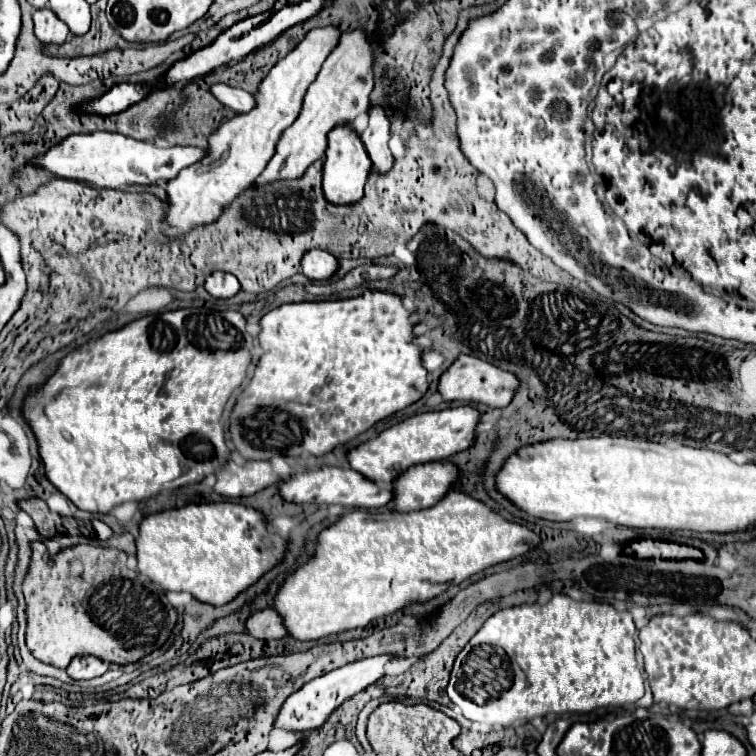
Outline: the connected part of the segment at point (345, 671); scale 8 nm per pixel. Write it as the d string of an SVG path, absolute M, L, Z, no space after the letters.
M387 655L381 657L371 657L365 661L355 661L349 663L341 669L335 669L323 677L313 679L311 683L305 683L299 691L295 691L293 695L289 695L279 711L279 715L275 717L275 729L283 729L287 733L303 733L309 729L317 729L325 723L325 719L347 699L351 699L355 693L363 691L367 685L375 683L377 679L381 679L385 675L383 665L389 661Z

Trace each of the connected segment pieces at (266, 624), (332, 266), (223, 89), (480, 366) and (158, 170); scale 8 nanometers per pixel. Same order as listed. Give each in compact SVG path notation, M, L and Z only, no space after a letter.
M273 609L251 613L245 621L245 629L255 639L283 639L287 635L281 625L281 617Z
M323 249L307 251L301 261L301 273L313 281L331 279L337 269L339 269L339 259Z
M215 83L215 85L209 87L209 91L213 93L213 97L217 101L223 103L223 107L227 111L245 113L245 111L253 109L253 105L255 105L253 95L243 91L243 89L235 89L235 87L229 87L229 85L223 85L223 83Z
M459 355L439 377L439 385L437 391L443 395L443 401L451 403L451 401L463 401L463 403L483 403L491 409L501 409L505 407L511 397L513 391L517 389L517 379L513 377L513 373L507 373L483 359L477 357L469 357L469 355Z
M95 131L95 133L73 133L63 141L55 143L43 155L33 157L29 163L33 167L45 169L57 177L67 179L81 179L95 187L127 187L133 183L151 185L157 179L173 179L183 167L197 163L205 155L203 149L197 147L159 147L155 143L139 141L133 137L125 137L119 133L109 131Z

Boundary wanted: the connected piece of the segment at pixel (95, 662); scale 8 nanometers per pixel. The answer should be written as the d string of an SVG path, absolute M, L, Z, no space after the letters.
M91 655L75 657L67 667L67 673L71 675L71 679L93 679L103 675L105 671L107 671L107 663Z

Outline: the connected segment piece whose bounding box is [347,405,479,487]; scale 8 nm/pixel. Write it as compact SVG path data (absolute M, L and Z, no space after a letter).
M455 407L445 411L431 411L413 415L377 435L377 439L369 439L355 449L347 451L347 463L351 469L359 471L363 477L373 479L379 487L391 487L391 481L405 469L415 463L429 463L447 459L453 453L467 449L475 437L475 425L479 421L479 413L471 407Z

